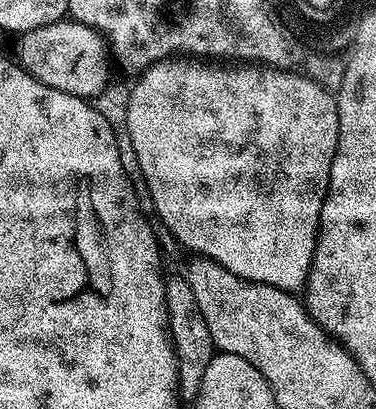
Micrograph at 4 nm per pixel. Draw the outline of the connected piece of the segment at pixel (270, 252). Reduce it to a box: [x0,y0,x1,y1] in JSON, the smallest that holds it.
[128,58,340,294]

